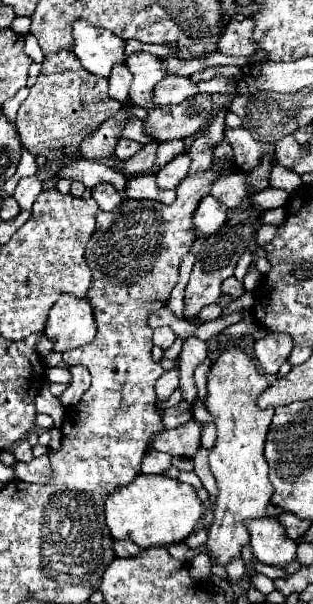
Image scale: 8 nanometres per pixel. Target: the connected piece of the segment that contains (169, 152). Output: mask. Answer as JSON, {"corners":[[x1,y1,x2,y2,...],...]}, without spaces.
{"corners":[[165,141,159,145,159,157,157,157,157,163,153,167,151,173,155,173,157,169,161,169,165,163,169,163,173,157,185,153,185,143,183,141]]}

